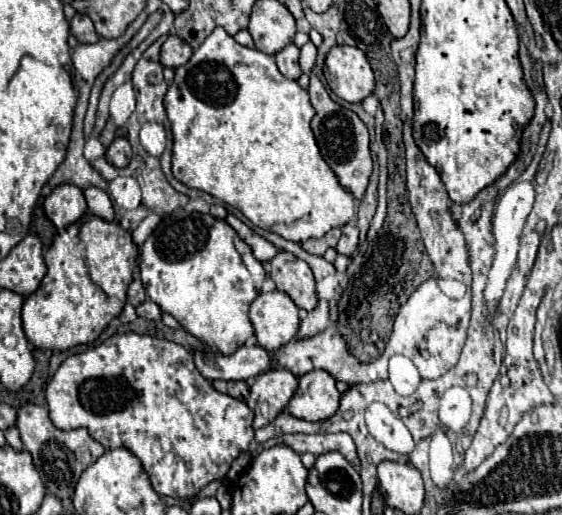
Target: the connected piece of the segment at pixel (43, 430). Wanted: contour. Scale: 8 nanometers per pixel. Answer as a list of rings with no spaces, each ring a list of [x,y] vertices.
[[[25,405],[19,409],[17,415],[17,429],[21,433],[25,449],[33,457],[33,465],[37,473],[41,475],[41,481],[47,487],[47,493],[59,497],[59,499],[69,499],[73,495],[73,489],[77,485],[77,479],[81,473],[105,453],[105,447],[97,443],[87,429],[71,429],[71,431],[61,431],[57,429],[45,407],[39,405]]]

